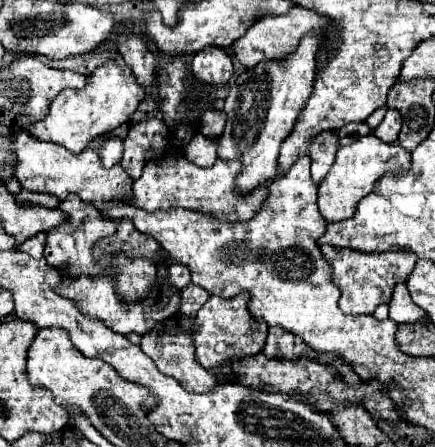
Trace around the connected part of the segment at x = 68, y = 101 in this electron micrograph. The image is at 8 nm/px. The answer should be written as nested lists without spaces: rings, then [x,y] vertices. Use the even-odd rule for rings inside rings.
[[[109,62],[99,66],[91,76],[83,90],[63,90],[55,100],[51,112],[43,120],[29,118],[25,130],[37,140],[49,140],[55,144],[65,146],[69,152],[79,154],[83,148],[101,134],[111,132],[113,128],[121,126],[145,98],[145,92],[135,82],[129,66]]]

